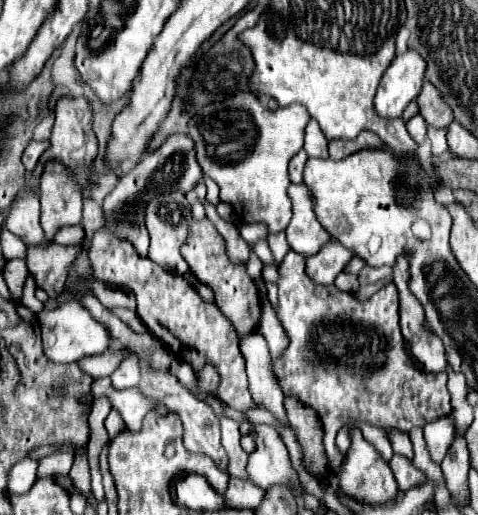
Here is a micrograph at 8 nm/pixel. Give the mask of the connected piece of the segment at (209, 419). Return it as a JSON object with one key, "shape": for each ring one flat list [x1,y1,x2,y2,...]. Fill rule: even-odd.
{"shape":[[140,359,140,367,142,367,142,379,138,383,138,389,148,397,160,399,168,409,174,409,180,413,182,423,184,423,186,449,190,449,194,453,206,453,216,461,216,465,220,469,226,469,226,451,222,449,222,443,220,443,220,419,212,411,212,407,206,401,198,399,194,393,190,393,186,387,182,387,176,381,176,377,172,377,168,371,150,371,142,359]]}

